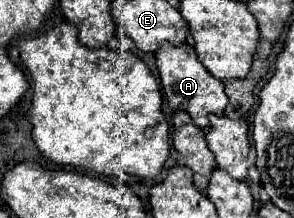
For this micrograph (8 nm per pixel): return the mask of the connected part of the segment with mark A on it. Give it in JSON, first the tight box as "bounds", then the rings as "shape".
{"bounds":[156,43,228,127],"shape":[[[166,43],[166,47],[160,47],[156,51],[156,63],[158,63],[160,81],[162,81],[170,107],[188,111],[198,127],[206,127],[208,115],[222,113],[224,107],[228,105],[228,95],[224,93],[224,83],[220,79],[212,77],[204,69],[204,65],[198,61],[194,49],[188,43],[182,43],[180,47],[172,47],[172,43]]]}

